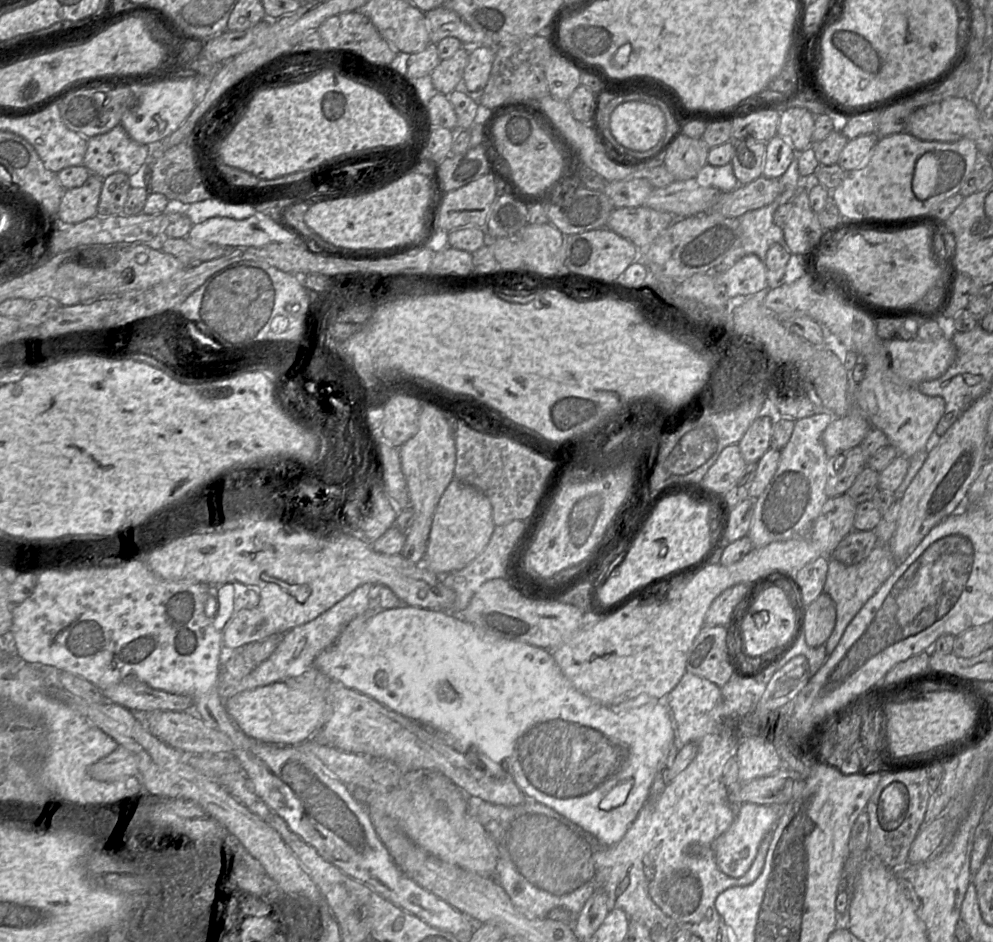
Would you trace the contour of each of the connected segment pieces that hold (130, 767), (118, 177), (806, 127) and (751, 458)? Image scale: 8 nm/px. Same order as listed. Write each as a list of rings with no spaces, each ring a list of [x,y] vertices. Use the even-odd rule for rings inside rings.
[[[117,747],[108,756],[88,768],[88,775],[98,781],[114,781],[137,775],[138,764],[134,755],[125,748]]]
[[[116,172],[105,178],[97,215],[122,215],[130,188],[131,178],[124,173]]]
[[[791,107],[780,113],[777,134],[784,138],[795,153],[812,145],[815,116],[806,108]]]
[[[758,417],[737,443],[747,464],[757,463],[764,453],[770,449],[772,428],[770,417]]]

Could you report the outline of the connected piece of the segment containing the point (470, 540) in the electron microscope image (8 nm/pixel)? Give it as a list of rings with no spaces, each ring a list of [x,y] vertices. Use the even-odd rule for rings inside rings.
[[[453,479],[436,507],[423,565],[436,575],[466,567],[486,547],[494,528],[493,510],[488,497],[479,489]]]

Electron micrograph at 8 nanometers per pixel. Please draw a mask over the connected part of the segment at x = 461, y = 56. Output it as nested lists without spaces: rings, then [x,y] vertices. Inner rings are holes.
[[[462,46],[452,57],[440,60],[438,66],[429,74],[437,93],[449,95],[461,83],[470,49]]]

